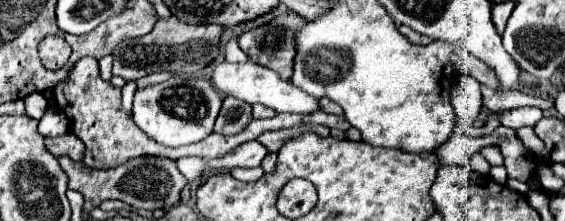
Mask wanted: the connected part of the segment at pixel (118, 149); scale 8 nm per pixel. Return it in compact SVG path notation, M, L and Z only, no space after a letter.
M83 58L77 62L68 73L68 78L55 86L55 102L57 108L63 110L63 114L69 118L69 132L75 134L83 144L85 144L85 154L83 154L83 164L89 168L115 168L121 162L127 162L129 158L135 156L167 156L167 158L181 158L181 156L205 156L205 158L219 158L225 152L233 150L235 146L255 140L261 132L265 130L279 130L285 126L293 126L299 122L313 122L313 124L325 124L329 128L339 128L347 130L349 122L345 122L343 116L331 116L325 112L311 114L311 118L291 118L285 114L277 114L275 118L269 120L253 120L243 132L237 136L221 136L221 134L211 134L203 142L181 146L181 148L167 148L153 138L149 138L143 130L139 130L131 118L121 106L121 88L111 86L111 82L105 82L99 76L99 66L95 58Z

